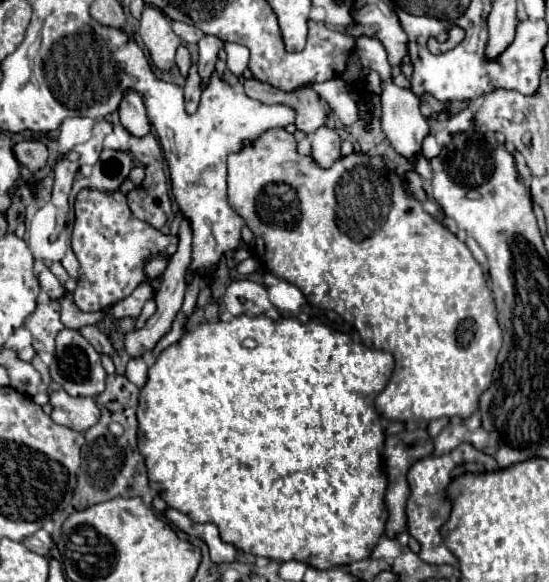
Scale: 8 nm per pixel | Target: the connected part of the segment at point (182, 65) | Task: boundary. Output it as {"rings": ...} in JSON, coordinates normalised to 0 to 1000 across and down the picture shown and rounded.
{"rings":[[[330,77],[330,81],[322,84],[322,98],[319,98],[319,105],[322,105],[322,115],[326,115],[330,129],[337,132],[341,122],[344,122],[344,115],[348,115],[348,95],[344,95],[344,88],[341,88],[337,77]]]}

